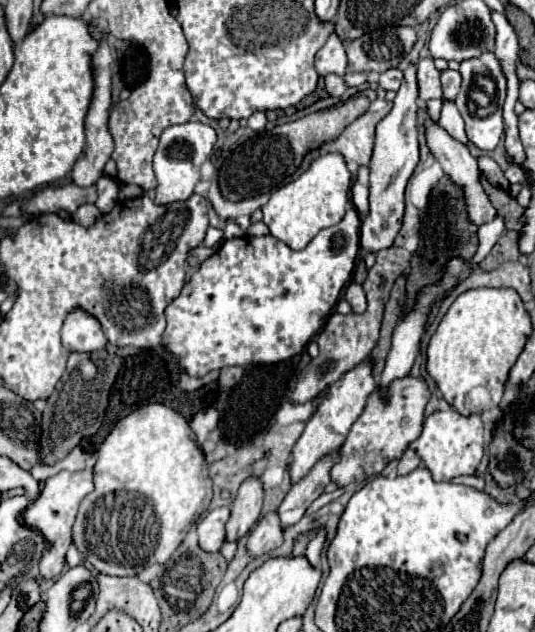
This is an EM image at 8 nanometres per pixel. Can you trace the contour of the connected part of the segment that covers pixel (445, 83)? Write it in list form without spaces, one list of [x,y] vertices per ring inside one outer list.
[[[452,69],[442,71],[442,89],[444,89],[442,97],[444,99],[456,99],[460,83],[462,83],[462,75],[458,71],[452,71]]]

